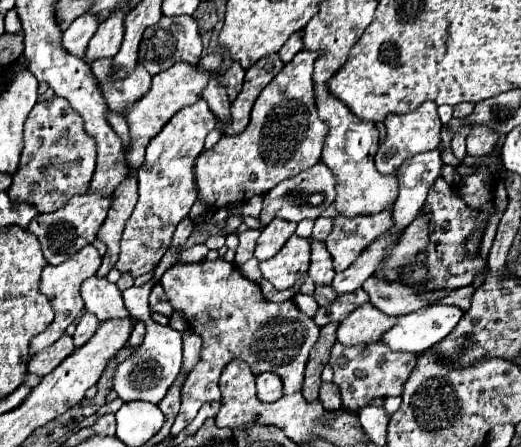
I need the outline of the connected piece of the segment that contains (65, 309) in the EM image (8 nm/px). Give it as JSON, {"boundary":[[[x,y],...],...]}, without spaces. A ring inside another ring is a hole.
{"boundary":[[[86,245],[86,247],[82,247],[76,255],[72,255],[70,259],[66,259],[64,263],[56,265],[56,267],[54,267],[54,265],[46,265],[46,267],[44,267],[44,271],[42,271],[42,281],[40,281],[40,291],[50,299],[56,317],[54,317],[54,321],[50,323],[50,327],[48,327],[46,331],[42,331],[40,335],[36,335],[36,337],[32,339],[32,343],[30,343],[30,355],[34,355],[36,351],[40,351],[40,349],[44,349],[44,347],[48,347],[48,345],[52,345],[52,343],[56,343],[56,341],[64,335],[66,327],[68,327],[70,323],[74,323],[74,321],[82,315],[82,311],[84,311],[84,301],[82,301],[82,297],[80,297],[80,285],[82,285],[84,279],[96,275],[96,271],[100,269],[100,263],[102,263],[102,257],[100,257],[98,249],[96,249],[94,245]]]}

